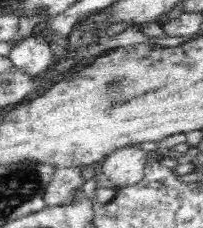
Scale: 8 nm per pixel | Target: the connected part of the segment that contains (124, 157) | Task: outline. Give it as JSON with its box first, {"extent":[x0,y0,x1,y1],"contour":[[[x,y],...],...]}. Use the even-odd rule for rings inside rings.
{"extent":[102,143,151,187],"contour":[[[138,143],[118,147],[106,160],[102,168],[107,179],[117,187],[138,183],[144,177],[151,153]]]}

